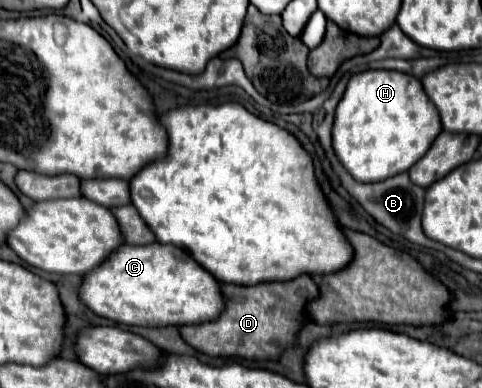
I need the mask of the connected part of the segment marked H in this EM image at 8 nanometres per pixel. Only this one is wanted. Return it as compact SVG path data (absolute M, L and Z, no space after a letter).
M367 70L351 76L337 106L333 148L355 180L375 182L407 172L425 156L441 130L435 104L423 96L419 78L395 70Z

